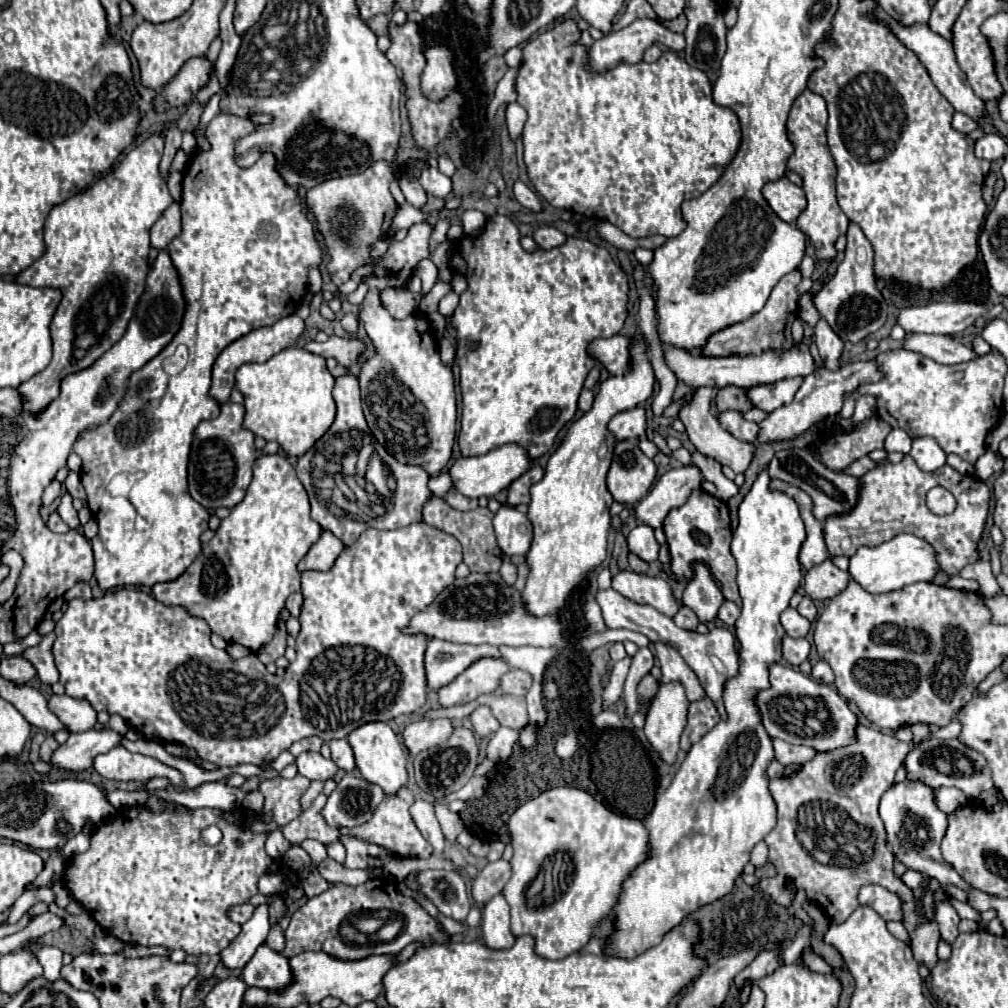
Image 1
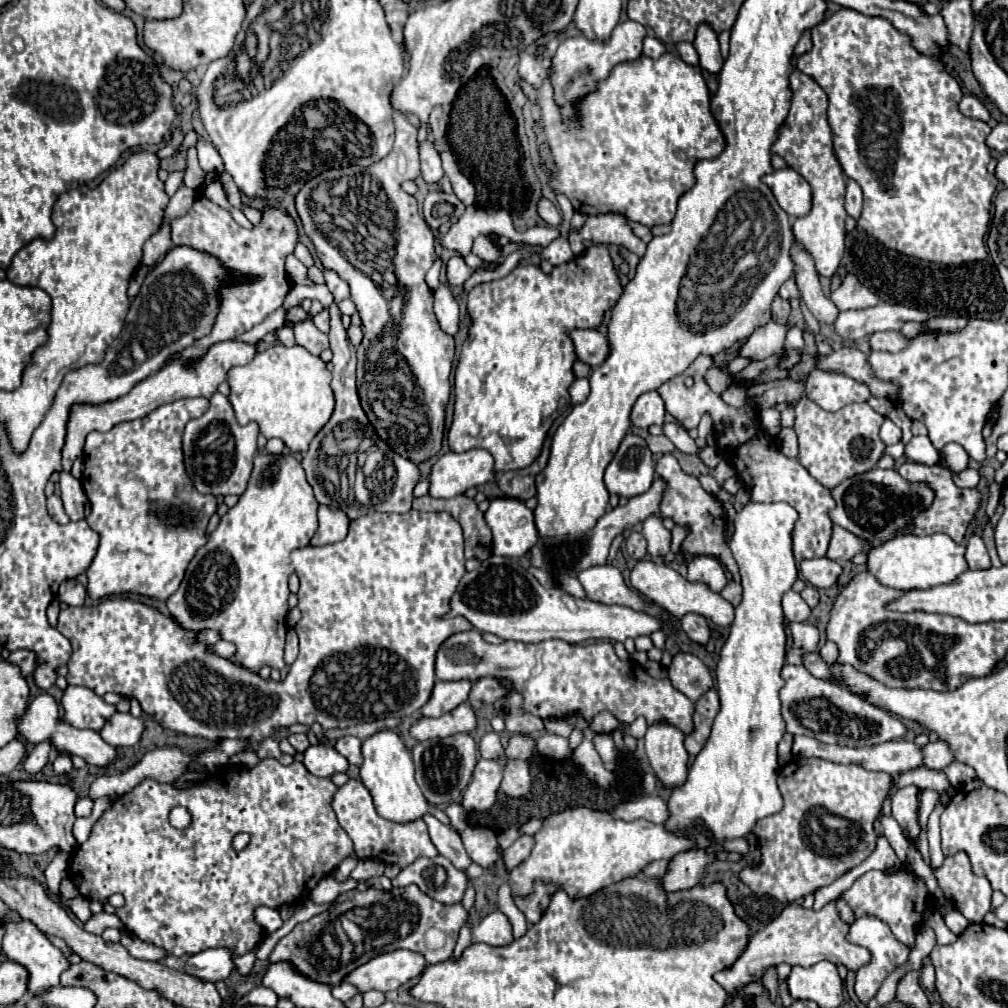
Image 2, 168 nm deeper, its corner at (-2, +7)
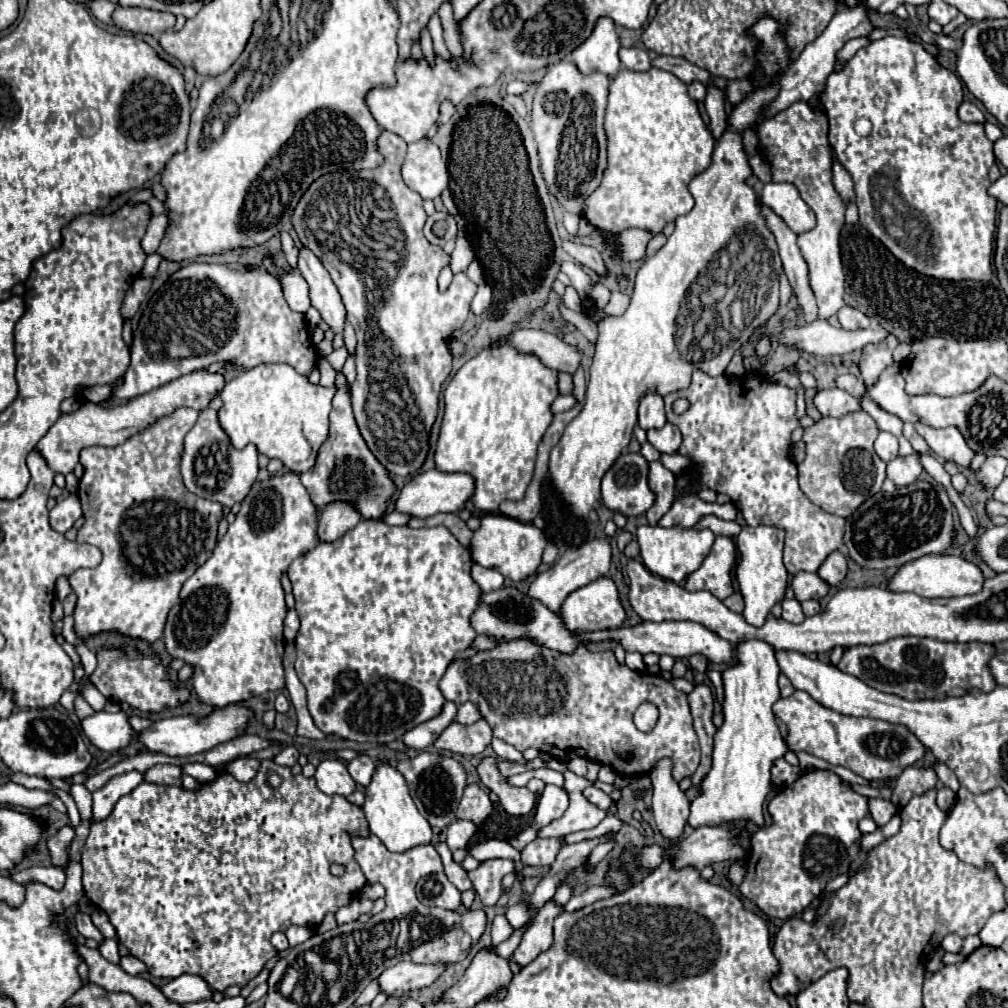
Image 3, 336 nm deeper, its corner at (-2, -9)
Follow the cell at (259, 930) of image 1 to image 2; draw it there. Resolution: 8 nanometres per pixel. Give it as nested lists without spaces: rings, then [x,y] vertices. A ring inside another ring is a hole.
[[[213,948],[193,954],[185,962],[185,972],[197,980],[211,980],[213,984],[225,980],[233,972],[233,958],[227,948]]]

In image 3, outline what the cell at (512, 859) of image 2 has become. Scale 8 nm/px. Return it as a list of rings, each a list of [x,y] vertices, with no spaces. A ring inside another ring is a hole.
[[[535,838],[521,850],[521,864],[523,866],[551,866],[557,858],[561,848],[561,838]]]

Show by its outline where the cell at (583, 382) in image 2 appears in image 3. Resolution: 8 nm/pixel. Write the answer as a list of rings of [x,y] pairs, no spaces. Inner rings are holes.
[[[569,394],[569,396],[559,396],[559,398],[553,402],[551,410],[553,410],[555,414],[557,414],[557,412],[567,412],[567,410],[571,410],[575,404],[577,404],[577,400],[575,400],[573,394]]]

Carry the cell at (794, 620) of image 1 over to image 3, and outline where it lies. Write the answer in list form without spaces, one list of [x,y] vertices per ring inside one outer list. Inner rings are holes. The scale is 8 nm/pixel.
[[[783,600],[783,620],[791,622],[791,624],[801,624],[805,620],[803,612],[801,612],[801,604],[797,600]]]

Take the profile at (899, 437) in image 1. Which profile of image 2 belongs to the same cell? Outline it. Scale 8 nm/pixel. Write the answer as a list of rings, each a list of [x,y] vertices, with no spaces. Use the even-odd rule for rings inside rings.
[[[885,418],[885,422],[881,424],[881,440],[885,444],[897,444],[901,440],[901,428],[895,426],[889,418]]]

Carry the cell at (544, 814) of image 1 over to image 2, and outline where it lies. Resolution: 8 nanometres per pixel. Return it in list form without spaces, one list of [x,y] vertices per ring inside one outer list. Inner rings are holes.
[[[585,806],[567,808],[545,818],[545,826],[535,834],[531,856],[513,868],[509,884],[513,888],[513,896],[529,894],[535,880],[557,882],[571,898],[591,896],[613,882],[637,876],[641,868],[653,860],[669,860],[693,846],[695,840],[691,836],[675,834],[663,824],[653,824],[649,820],[623,822],[615,820],[609,812],[597,812]]]

